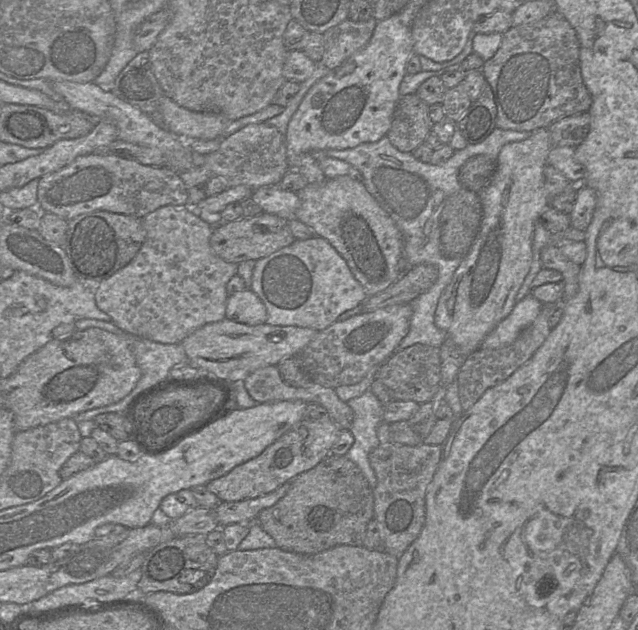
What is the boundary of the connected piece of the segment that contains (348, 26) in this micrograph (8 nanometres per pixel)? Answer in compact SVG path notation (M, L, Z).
M371 17L362 22L346 19L327 30L324 35L325 48L322 60L328 69L334 70L350 56L364 48L371 39L377 20Z

